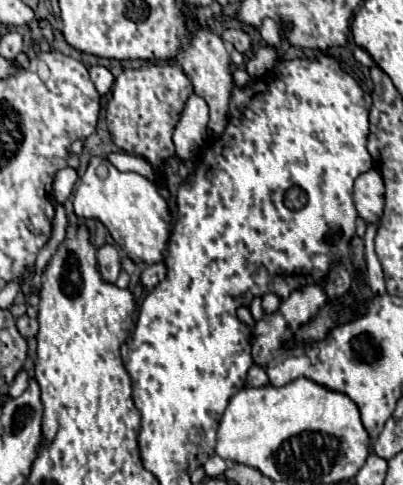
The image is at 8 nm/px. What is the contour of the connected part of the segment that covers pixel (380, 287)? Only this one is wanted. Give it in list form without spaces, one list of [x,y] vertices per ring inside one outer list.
[[[370,225],[366,229],[366,282],[371,291],[376,296],[382,296],[386,293],[386,283],[384,283],[384,273],[382,273],[382,265],[374,253],[374,235],[376,235],[376,227],[378,225]]]

